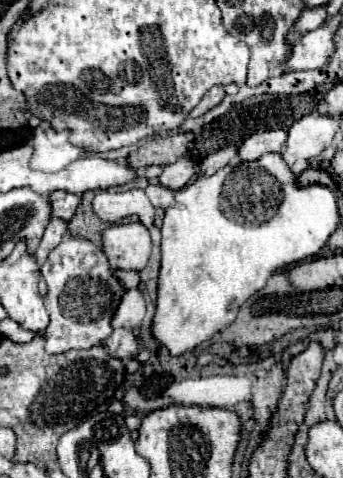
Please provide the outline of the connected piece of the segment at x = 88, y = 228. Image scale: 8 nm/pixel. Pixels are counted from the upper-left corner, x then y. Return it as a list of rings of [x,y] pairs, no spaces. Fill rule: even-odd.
[[[86,191],[82,195],[82,203],[76,209],[76,215],[68,221],[68,233],[74,237],[84,237],[92,241],[94,245],[102,247],[102,225],[96,221],[96,215],[92,211],[92,199],[97,191]]]

